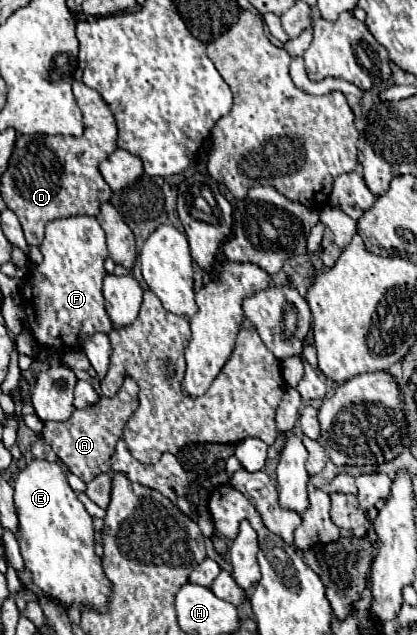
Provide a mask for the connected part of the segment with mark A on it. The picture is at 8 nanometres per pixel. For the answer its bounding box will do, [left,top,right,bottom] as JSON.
[43,375,139,483]

